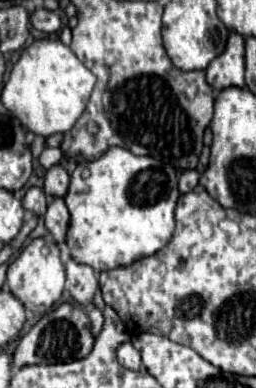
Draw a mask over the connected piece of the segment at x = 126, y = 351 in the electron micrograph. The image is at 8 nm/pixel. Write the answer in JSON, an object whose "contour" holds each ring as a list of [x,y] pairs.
{"contour":[[[123,343],[117,349],[117,359],[119,359],[119,363],[125,369],[131,369],[131,371],[139,371],[141,369],[141,355],[139,355],[139,351],[131,343]]]}

